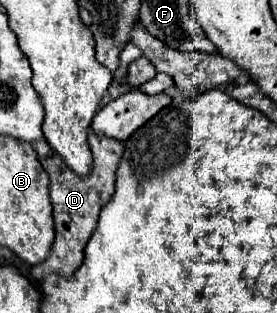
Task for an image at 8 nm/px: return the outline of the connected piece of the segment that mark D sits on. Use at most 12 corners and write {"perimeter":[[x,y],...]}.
{"perimeter":[[88,136],[94,170],[76,176],[54,154],[56,238],[30,274],[74,276],[100,208],[112,198],[120,140]]}

